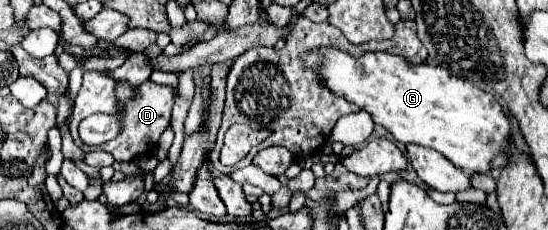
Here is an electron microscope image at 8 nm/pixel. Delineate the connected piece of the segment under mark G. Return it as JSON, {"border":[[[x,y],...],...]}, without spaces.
{"border":[[[335,48],[307,54],[303,56],[303,64],[309,68],[321,66],[321,78],[335,94],[345,96],[369,112],[397,142],[409,144],[407,156],[417,176],[433,190],[453,194],[469,190],[469,174],[489,174],[493,170],[491,160],[509,146],[511,122],[497,98],[467,80],[451,76],[445,68],[429,64],[405,66],[401,56],[385,52],[367,52],[361,58],[353,58]]]}

